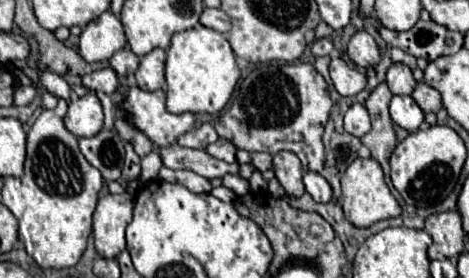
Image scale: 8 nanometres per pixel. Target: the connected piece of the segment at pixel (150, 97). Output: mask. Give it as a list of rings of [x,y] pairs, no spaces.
[[[130,87],[122,107],[130,113],[130,119],[142,129],[148,139],[158,147],[168,147],[176,139],[194,127],[194,115],[182,113],[172,115],[166,109],[164,91],[142,91],[140,87]]]

